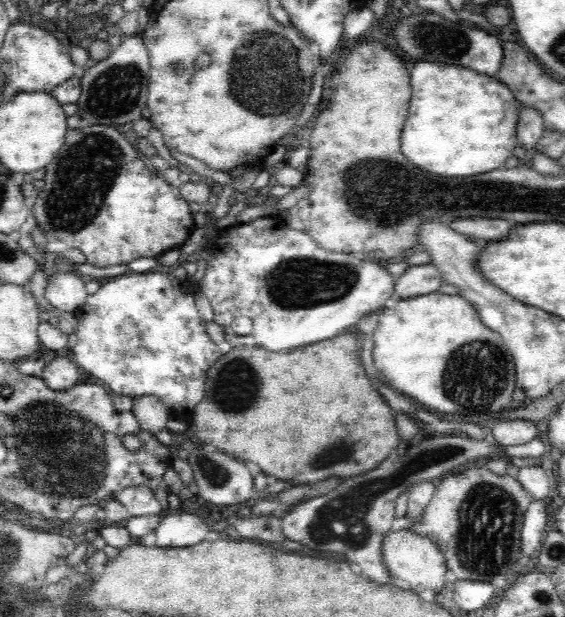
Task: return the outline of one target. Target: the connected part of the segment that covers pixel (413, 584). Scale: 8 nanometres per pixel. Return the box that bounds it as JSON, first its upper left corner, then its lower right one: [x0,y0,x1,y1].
[382,530,448,594]

